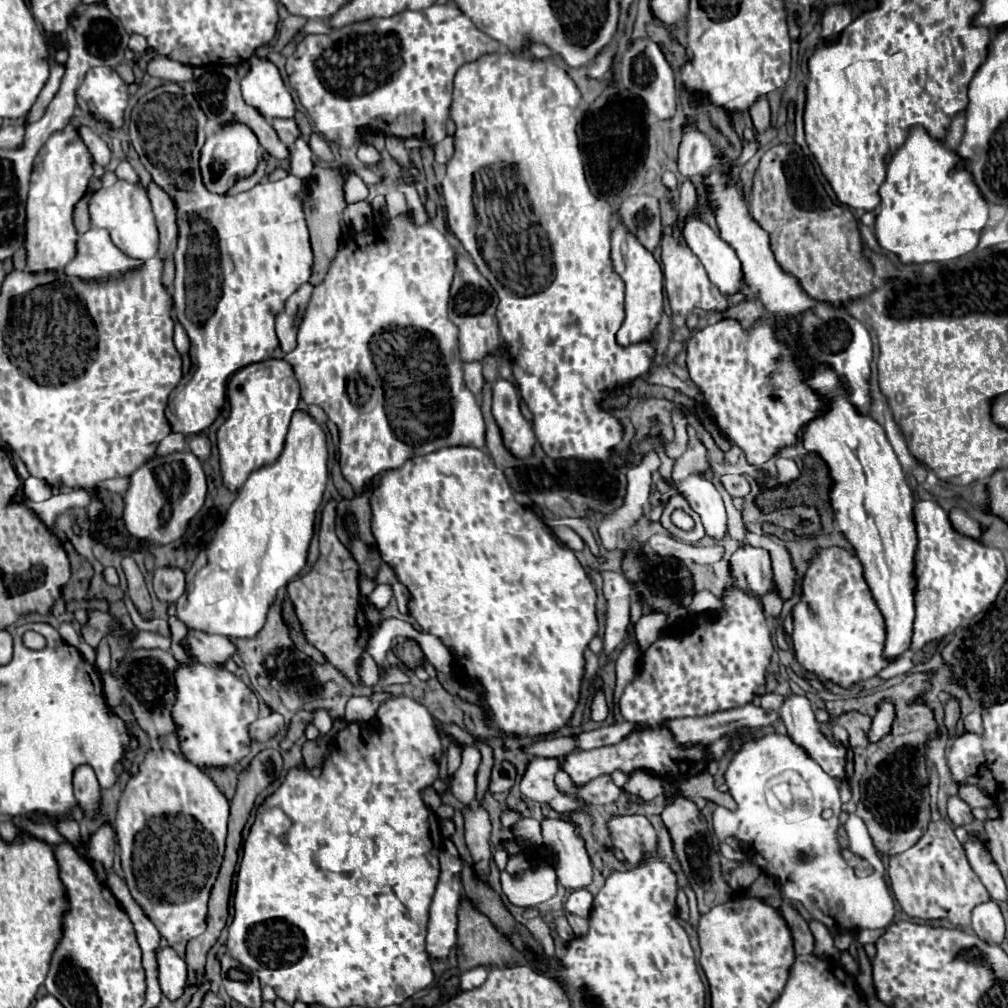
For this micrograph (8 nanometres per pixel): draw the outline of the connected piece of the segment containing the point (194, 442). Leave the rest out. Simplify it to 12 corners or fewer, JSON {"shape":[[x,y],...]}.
{"shape":[[205,434],[189,440],[189,450],[203,462],[211,456]]}

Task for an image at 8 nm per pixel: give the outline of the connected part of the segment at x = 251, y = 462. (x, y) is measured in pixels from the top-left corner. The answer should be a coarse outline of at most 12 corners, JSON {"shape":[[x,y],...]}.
{"shape":[[269,358],[227,384],[217,432],[225,486],[283,452],[299,384]]}

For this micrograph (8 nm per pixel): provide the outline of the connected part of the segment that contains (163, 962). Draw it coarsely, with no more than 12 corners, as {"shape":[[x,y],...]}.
{"shape":[[157,948],[159,982],[169,1000],[187,986],[185,960],[173,948]]}

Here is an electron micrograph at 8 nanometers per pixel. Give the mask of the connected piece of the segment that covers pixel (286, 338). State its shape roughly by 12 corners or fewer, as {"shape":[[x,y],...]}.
{"shape":[[305,282],[277,316],[283,352],[297,346],[297,328],[313,286]]}

